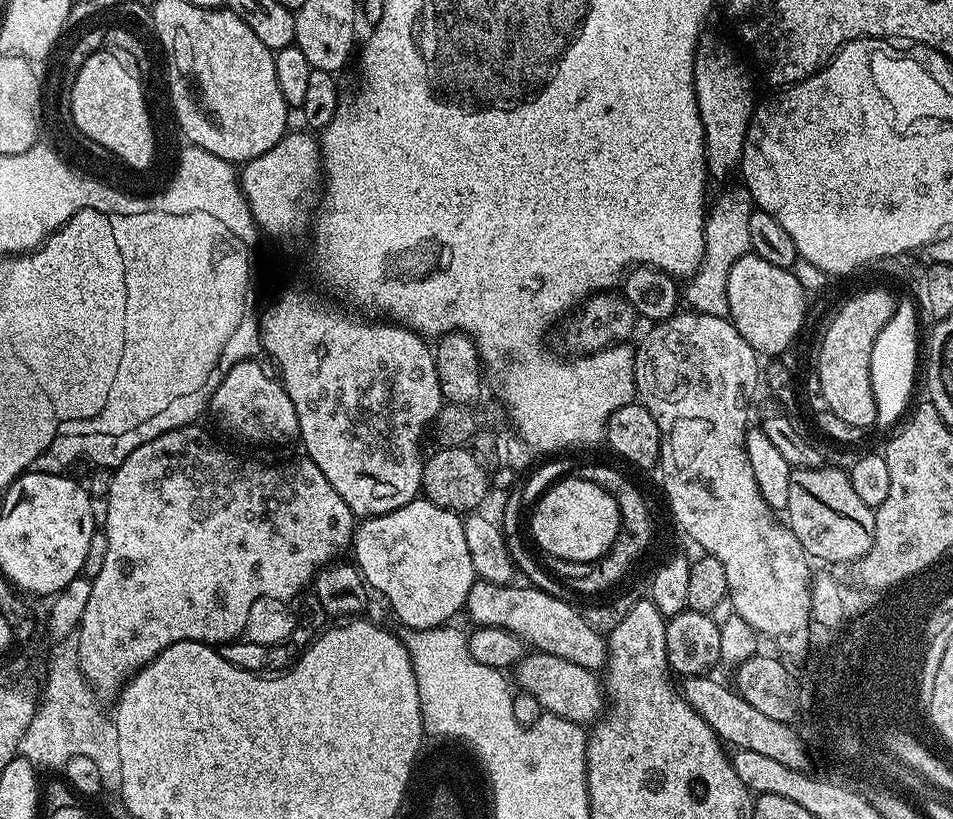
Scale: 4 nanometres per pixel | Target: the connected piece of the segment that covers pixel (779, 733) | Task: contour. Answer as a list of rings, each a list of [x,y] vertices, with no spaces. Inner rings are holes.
[[[711,675],[689,676],[683,681],[682,691],[686,702],[706,722],[714,734],[720,737],[725,745],[739,750],[758,750],[758,754],[766,754],[766,758],[774,758],[777,762],[782,762],[782,766],[790,766],[790,770],[805,771],[808,764],[808,748],[804,745],[804,740],[795,731],[793,725],[774,722],[774,718],[766,718],[759,710],[754,710],[750,702],[746,702],[731,687],[728,688],[718,681],[712,680]]]

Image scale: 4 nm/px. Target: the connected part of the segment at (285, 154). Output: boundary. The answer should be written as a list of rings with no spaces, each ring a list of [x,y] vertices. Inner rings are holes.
[[[289,130],[266,154],[248,161],[239,169],[240,189],[248,203],[256,227],[265,237],[288,231],[296,218],[306,214],[317,203],[322,188],[322,161],[320,142],[311,131]],[[312,135],[312,136],[311,136]]]

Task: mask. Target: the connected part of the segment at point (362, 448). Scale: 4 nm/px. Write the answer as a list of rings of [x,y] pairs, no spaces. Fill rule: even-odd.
[[[286,296],[283,303],[277,304],[272,312],[258,328],[259,343],[262,348],[272,355],[272,360],[276,363],[275,371],[282,381],[286,394],[290,394],[290,402],[294,402],[294,410],[298,414],[298,440],[304,443],[303,455],[326,474],[326,479],[330,481],[330,486],[338,490],[338,495],[346,506],[350,506],[352,515],[357,518],[367,518],[370,516],[381,516],[387,512],[398,510],[406,506],[412,500],[421,495],[422,474],[424,473],[425,457],[420,456],[420,435],[424,432],[424,427],[431,425],[439,414],[442,405],[445,403],[444,395],[438,382],[438,370],[436,369],[436,357],[429,341],[421,336],[419,332],[413,332],[411,328],[405,327],[403,323],[389,322],[390,324],[373,324],[366,320],[363,323],[353,323],[348,316],[338,314],[337,311],[326,310],[319,307],[317,303],[304,299],[304,296]]]

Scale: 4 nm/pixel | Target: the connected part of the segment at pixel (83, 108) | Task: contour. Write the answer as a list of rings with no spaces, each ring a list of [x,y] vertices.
[[[101,50],[82,63],[68,100],[73,121],[82,134],[112,151],[121,165],[150,167],[157,159],[156,136],[152,133],[152,116],[139,78],[137,73],[126,70],[124,61],[114,58],[111,50]]]

